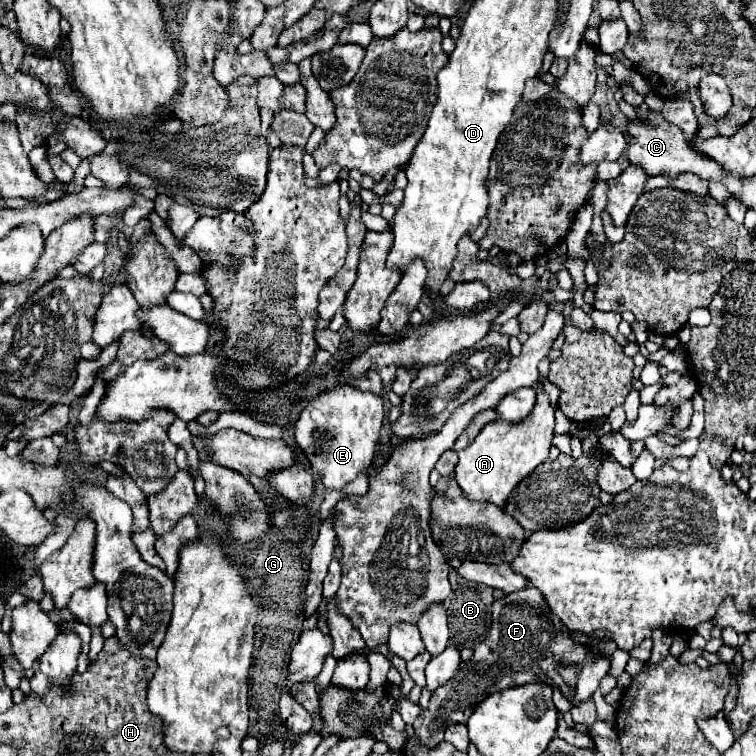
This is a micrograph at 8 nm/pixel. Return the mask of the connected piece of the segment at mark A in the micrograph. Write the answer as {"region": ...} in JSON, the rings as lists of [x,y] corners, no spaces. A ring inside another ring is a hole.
{"region":[[[537,383],[535,391],[537,391],[535,407],[523,421],[519,423],[509,423],[503,419],[491,421],[481,429],[481,433],[467,447],[467,451],[459,453],[455,479],[467,499],[487,501],[497,507],[503,507],[515,483],[527,477],[537,465],[541,465],[549,457],[549,447],[555,427],[555,405],[549,403],[549,397],[543,391],[541,383]]]}

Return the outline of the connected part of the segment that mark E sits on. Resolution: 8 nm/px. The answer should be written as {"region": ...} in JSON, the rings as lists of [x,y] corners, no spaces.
{"region":[[[337,385],[305,405],[295,421],[295,441],[321,475],[323,485],[341,491],[359,473],[371,469],[383,417],[383,397],[371,391],[359,391],[351,385]]]}

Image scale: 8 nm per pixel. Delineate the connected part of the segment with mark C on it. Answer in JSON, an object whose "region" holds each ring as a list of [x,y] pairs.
{"region":[[[629,121],[625,135],[629,135],[629,145],[627,145],[627,161],[631,165],[641,167],[647,175],[661,175],[661,173],[669,173],[669,175],[677,175],[677,173],[695,173],[703,179],[717,179],[721,181],[723,175],[729,175],[727,171],[723,171],[723,167],[719,167],[711,157],[699,155],[693,149],[689,149],[689,145],[685,143],[685,135],[679,127],[675,125],[665,125],[663,123],[653,123],[653,121]]]}

